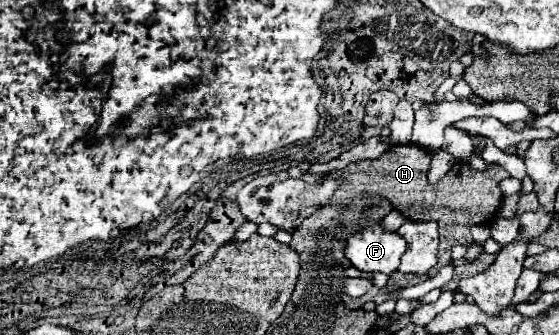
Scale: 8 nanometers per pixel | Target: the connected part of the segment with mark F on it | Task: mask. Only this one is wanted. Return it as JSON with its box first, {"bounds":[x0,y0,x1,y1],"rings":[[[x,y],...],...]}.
{"bounds":[344,222,406,274],"rings":[[[380,222],[358,230],[346,240],[344,254],[350,264],[362,272],[392,274],[398,270],[400,256],[406,252],[406,240],[386,230]]]}

